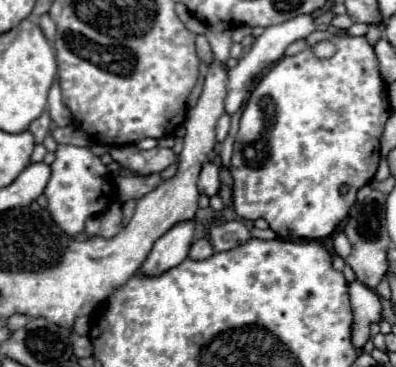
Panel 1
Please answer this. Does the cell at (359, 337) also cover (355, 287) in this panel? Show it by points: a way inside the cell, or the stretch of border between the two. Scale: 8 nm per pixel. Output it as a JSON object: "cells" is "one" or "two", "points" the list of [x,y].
{"cells":"one","points":[[362,312]]}

